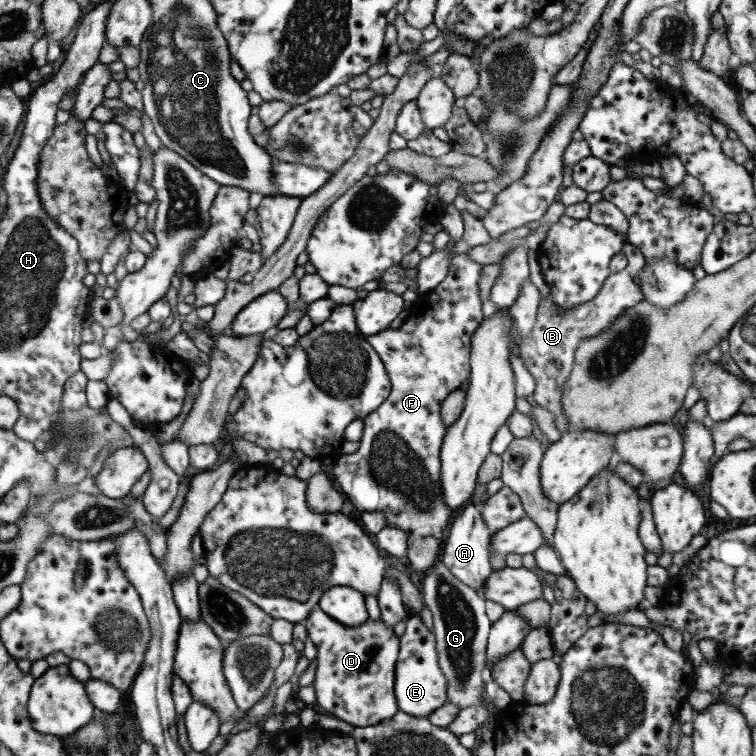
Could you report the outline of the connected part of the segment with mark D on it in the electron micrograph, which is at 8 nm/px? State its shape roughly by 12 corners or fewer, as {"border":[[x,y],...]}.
{"border":[[317,606],[317,706],[353,727],[397,711],[392,627],[355,627]]}

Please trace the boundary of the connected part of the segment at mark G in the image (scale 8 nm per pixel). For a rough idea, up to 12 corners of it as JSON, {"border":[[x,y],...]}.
{"border":[[439,560],[423,575],[448,703],[484,706],[492,623]]}

